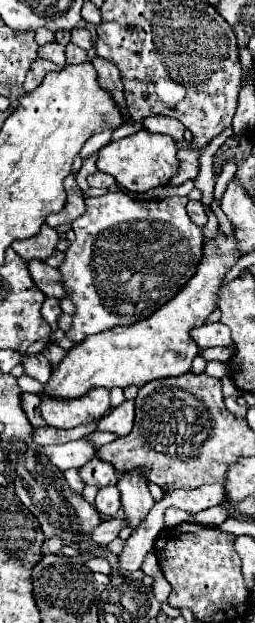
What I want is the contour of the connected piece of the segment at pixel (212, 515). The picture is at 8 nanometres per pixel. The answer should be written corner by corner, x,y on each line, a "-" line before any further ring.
214,506
210,510
204,510
204,512
198,512
198,514
190,514
188,522
192,522
192,524
204,524
204,526
218,526
218,524
222,524
230,516
232,516
232,512
228,508

